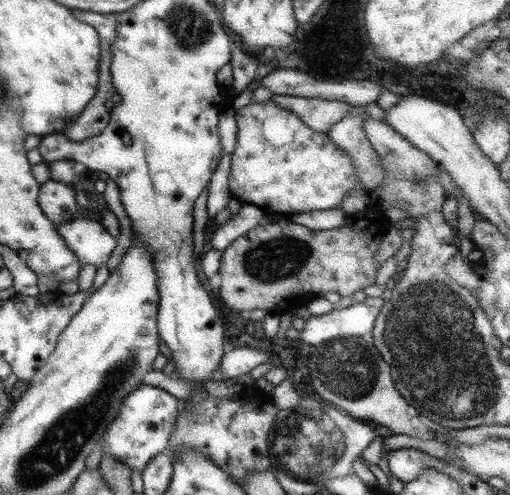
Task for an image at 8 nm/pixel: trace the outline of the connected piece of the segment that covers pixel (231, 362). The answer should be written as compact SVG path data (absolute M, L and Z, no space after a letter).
M240 347L228 350L222 355L220 371L227 379L249 373L257 365L267 363L269 357L263 351L252 347Z

